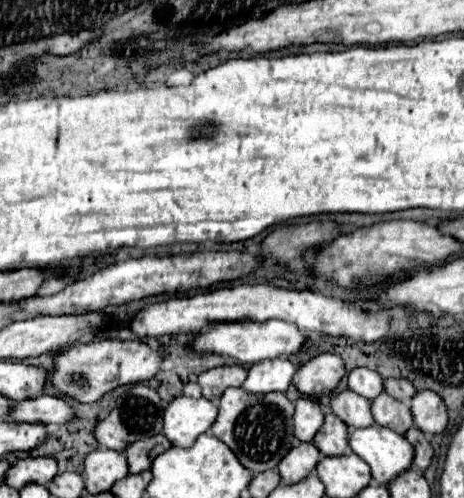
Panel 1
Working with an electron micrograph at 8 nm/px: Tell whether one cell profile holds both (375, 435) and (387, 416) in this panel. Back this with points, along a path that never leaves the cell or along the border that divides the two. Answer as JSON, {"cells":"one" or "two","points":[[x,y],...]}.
{"cells":"two","points":[[376,424],[379,424],[380,426],[386,426],[386,428],[390,428],[390,430],[394,430],[394,432],[397,432],[398,434],[405,435]]}

